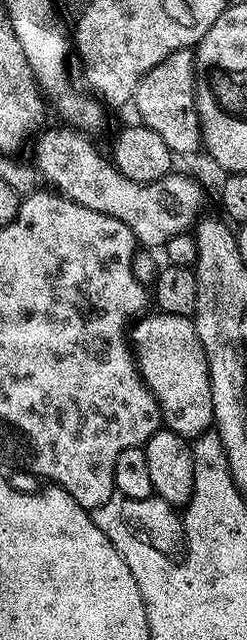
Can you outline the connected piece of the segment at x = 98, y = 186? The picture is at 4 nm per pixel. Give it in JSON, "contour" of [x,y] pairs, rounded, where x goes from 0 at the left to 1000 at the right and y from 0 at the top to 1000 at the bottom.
{"contour":[[[300,198],[259,202],[182,200],[142,219],[146,258],[162,270],[198,283],[223,300],[279,308],[300,317],[332,317],[332,323],[364,323],[364,330],[413,330],[413,336],[445,336],[486,347],[510,348],[526,361],[551,369],[571,384],[632,383],[656,386],[704,367],[765,363],[794,352],[814,338],[810,325],[826,320],[826,295],[777,277],[745,270],[700,267],[676,270],[656,280],[619,283],[530,283],[494,273],[494,267],[470,264],[466,256],[433,244],[421,245],[372,228],[368,213],[344,211]]]}

